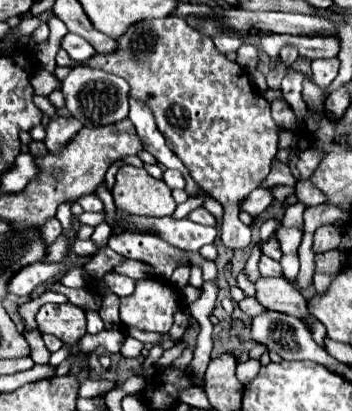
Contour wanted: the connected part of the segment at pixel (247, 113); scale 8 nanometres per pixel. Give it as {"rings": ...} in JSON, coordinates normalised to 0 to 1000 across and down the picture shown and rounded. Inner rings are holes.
{"rings":[[[463,41],[435,51],[401,51],[366,66],[366,75],[344,95],[332,95],[332,105],[338,119],[327,129],[270,134],[247,148],[247,158],[349,187],[372,212],[372,231],[412,246],[429,260],[452,319],[474,343],[474,358],[514,387],[543,436],[565,445],[571,465],[594,470],[605,484],[616,484],[634,499],[634,538],[628,538],[634,596],[690,611],[713,591],[713,557],[679,533],[679,494],[702,484],[707,470],[753,440],[770,411],[770,392],[793,363],[787,358],[793,328],[804,319],[838,324],[861,309],[861,299],[838,294],[827,309],[781,299],[770,285],[764,251],[741,241],[741,231],[724,217],[713,217],[702,173],[685,168],[668,148],[651,148],[634,129],[622,129],[605,100],[588,95],[588,85],[548,75],[526,56],[526,46]]]}

